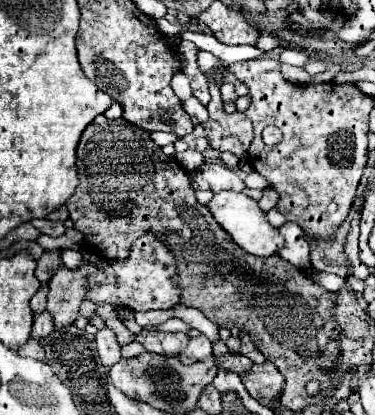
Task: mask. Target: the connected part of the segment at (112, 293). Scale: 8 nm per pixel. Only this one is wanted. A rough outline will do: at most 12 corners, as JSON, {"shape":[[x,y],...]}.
{"shape":[[154,235],[102,261],[94,303],[172,309],[176,259]]}

